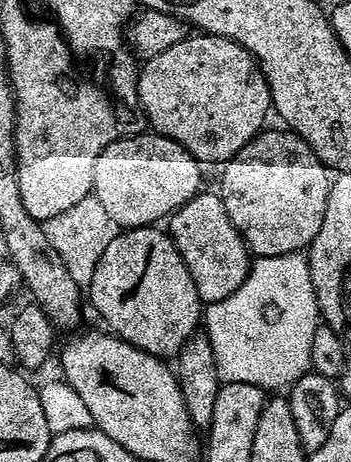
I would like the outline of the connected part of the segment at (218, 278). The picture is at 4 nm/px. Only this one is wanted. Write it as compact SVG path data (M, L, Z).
M219 193L195 194L167 219L166 233L186 264L201 303L211 304L226 300L234 292L238 292L250 269L250 251L238 228L234 228Z

